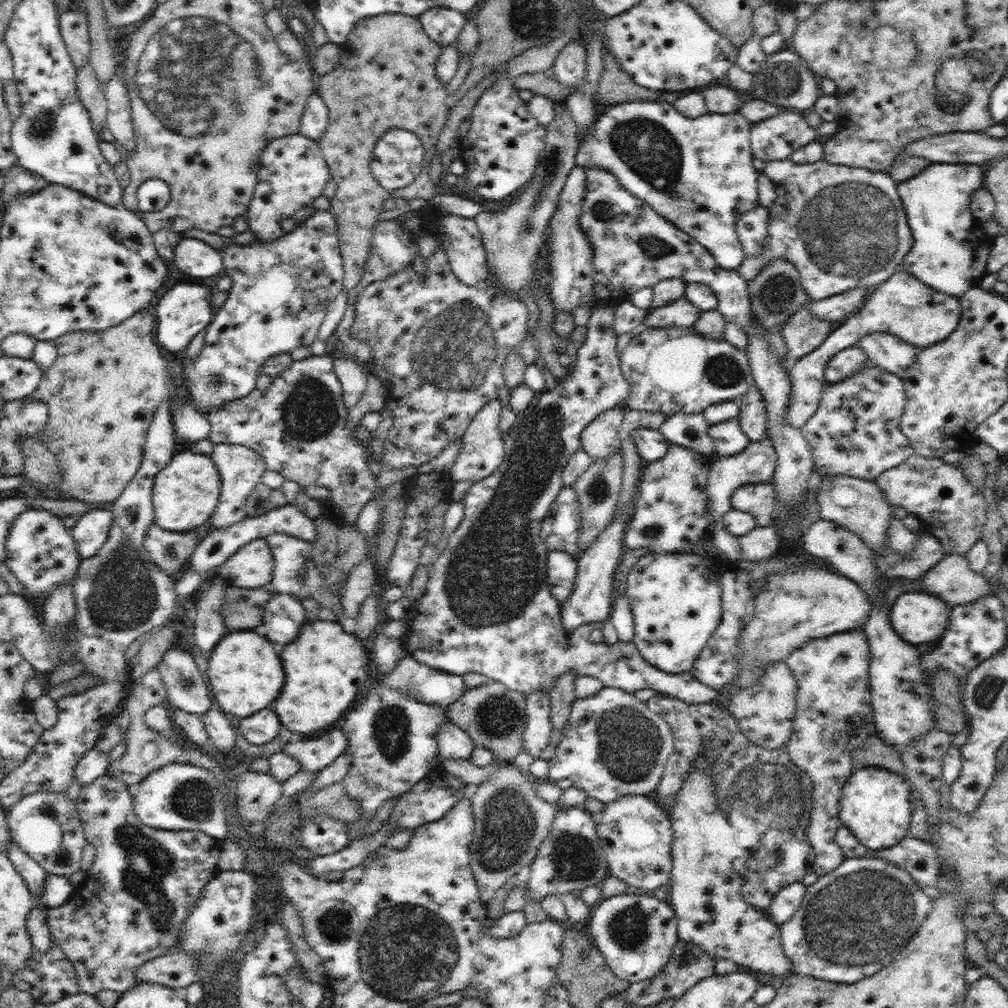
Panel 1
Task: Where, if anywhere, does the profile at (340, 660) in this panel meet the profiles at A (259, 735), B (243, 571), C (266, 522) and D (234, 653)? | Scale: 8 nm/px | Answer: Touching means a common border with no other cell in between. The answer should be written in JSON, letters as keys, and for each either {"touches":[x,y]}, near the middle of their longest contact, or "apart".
{"A":{"touches":[277,715]},"B":"apart","C":"apart","D":{"touches":[284,677]}}

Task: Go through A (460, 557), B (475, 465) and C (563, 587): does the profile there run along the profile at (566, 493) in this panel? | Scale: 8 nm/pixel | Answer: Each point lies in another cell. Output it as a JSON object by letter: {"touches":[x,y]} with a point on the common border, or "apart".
{"A":{"touches":[545,517]},"B":"apart","C":{"touches":[564,551]}}

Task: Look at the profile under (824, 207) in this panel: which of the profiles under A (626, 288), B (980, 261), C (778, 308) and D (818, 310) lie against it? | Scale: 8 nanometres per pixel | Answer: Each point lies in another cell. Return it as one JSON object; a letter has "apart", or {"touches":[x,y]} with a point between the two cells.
{"A":{"touches":[741,275]},"B":{"touches":[907,223]},"C":{"touches":[793,265]},"D":{"touches":[838,293]}}

